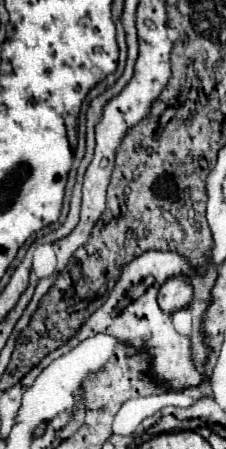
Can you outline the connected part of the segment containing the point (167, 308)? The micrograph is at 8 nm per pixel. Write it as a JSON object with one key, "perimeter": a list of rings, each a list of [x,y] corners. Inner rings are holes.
{"perimeter":[[[176,274],[168,278],[158,292],[158,304],[164,312],[174,312],[192,302],[192,284],[186,282],[184,274]]]}

